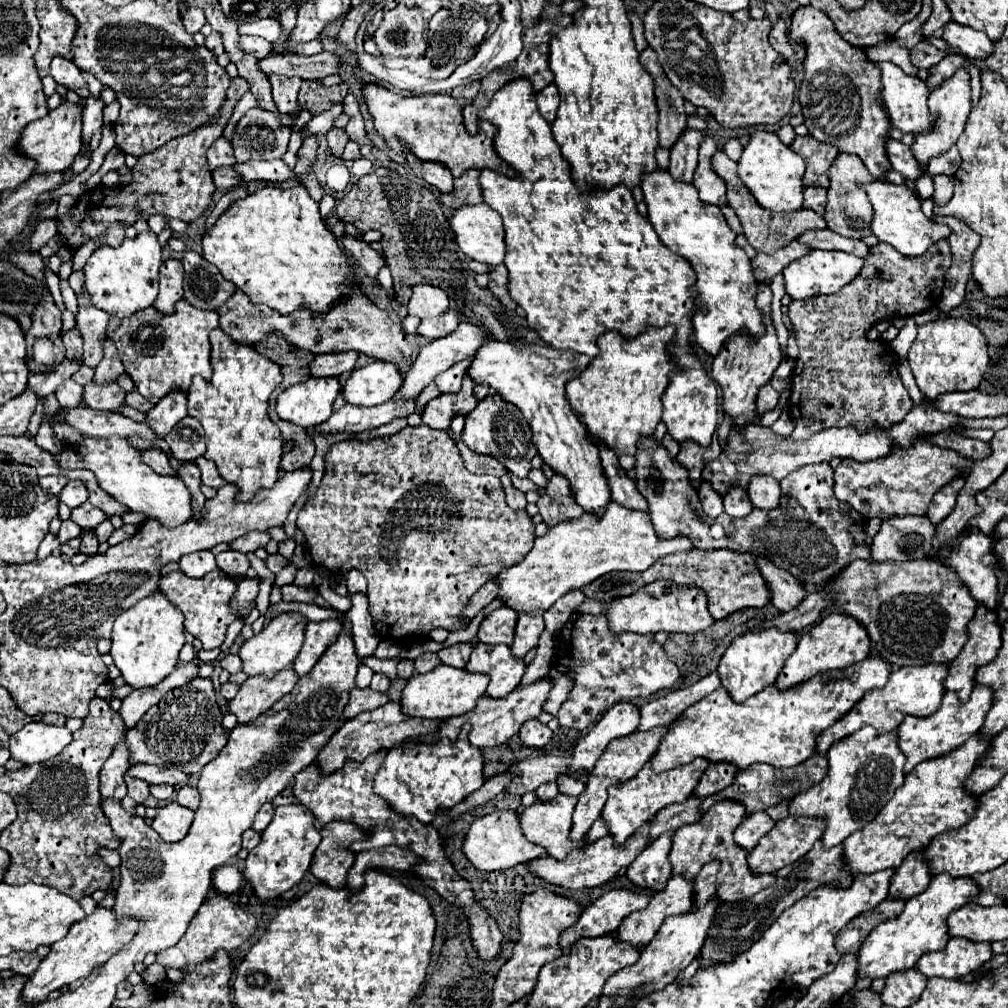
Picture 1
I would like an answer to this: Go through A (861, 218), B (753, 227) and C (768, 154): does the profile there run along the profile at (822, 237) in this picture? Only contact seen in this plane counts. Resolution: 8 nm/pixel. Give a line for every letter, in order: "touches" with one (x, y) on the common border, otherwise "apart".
A: touches (842, 234)
B: touches (811, 229)
C: apart

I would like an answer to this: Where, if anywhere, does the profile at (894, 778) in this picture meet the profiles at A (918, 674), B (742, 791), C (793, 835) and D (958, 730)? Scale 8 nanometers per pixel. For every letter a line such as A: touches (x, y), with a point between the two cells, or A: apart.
A: touches (858, 730)
B: touches (815, 782)
C: touches (812, 817)
D: touches (901, 750)

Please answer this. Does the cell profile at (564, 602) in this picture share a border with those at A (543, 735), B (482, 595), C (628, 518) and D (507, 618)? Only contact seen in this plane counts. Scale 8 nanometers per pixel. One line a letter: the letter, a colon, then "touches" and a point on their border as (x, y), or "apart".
A: apart
B: apart
C: touches (560, 596)
D: apart

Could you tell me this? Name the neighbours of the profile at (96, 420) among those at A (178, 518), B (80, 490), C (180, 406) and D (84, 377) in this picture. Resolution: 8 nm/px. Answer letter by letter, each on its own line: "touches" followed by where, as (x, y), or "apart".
A: touches (106, 436)
B: apart
C: touches (152, 429)
D: apart

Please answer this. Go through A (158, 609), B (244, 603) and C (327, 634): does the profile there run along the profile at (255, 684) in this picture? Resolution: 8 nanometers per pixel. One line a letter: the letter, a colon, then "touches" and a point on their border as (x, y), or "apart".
A: apart
B: apart
C: touches (295, 671)

